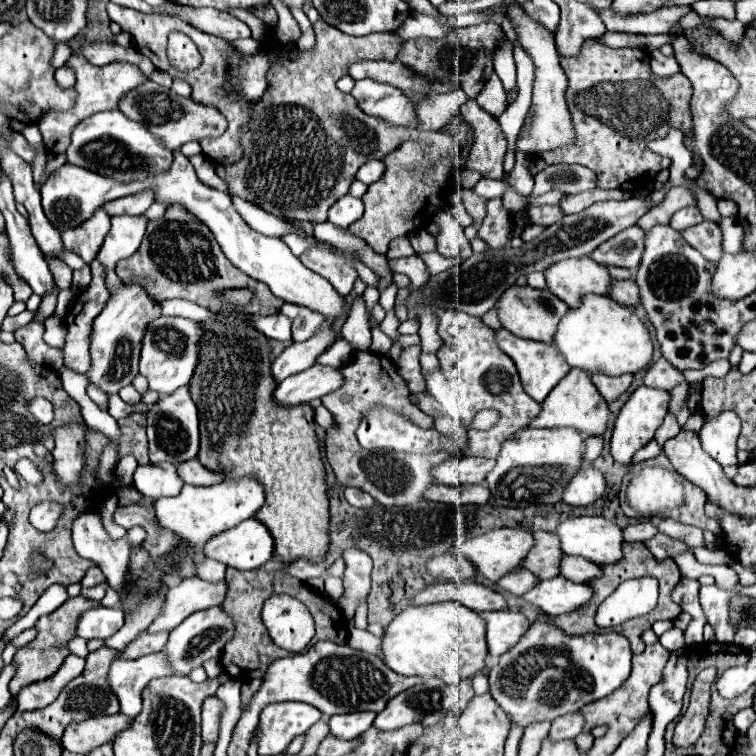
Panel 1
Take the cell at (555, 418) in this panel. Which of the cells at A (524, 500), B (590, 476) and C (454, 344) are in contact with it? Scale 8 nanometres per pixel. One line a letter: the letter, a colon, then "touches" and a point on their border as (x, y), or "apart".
A: touches (557, 427)
B: apart
C: touches (537, 415)

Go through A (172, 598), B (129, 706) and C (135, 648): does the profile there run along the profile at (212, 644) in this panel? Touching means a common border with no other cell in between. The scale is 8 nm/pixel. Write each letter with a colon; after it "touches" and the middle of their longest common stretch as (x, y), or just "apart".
A: touches (193, 613)
B: touches (167, 661)
C: touches (166, 642)

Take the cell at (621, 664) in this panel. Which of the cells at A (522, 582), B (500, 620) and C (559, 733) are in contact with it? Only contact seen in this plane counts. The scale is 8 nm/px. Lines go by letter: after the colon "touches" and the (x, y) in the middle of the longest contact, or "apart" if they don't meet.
A: apart
B: touches (514, 644)
C: touches (564, 714)

